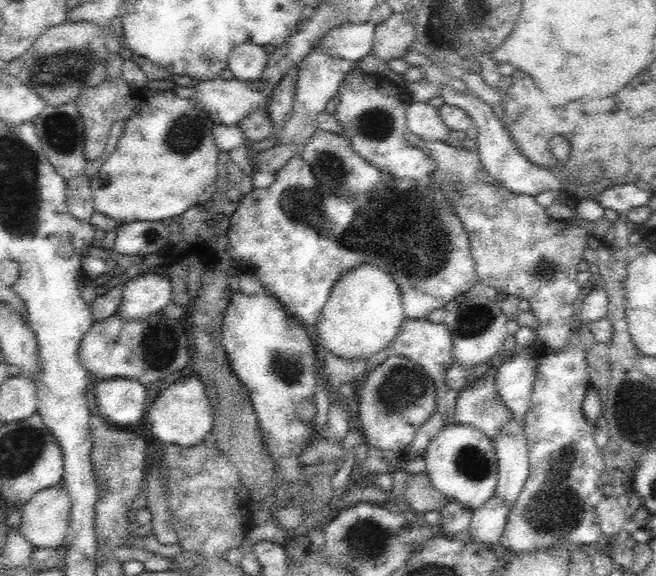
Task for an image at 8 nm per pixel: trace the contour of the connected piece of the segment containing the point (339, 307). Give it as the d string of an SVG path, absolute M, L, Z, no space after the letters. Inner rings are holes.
M360 266L338 280L318 318L316 332L330 354L367 361L393 342L405 319L400 289L392 276L374 266Z

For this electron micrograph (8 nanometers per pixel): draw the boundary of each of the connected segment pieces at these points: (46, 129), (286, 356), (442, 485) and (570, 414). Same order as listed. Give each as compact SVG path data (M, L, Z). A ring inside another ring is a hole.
M74 102L57 107L47 103L32 123L39 136L41 147L47 154L47 159L64 177L64 180L84 172L84 166L87 162L84 154L84 125Z
M236 291L232 294L230 299L230 304L226 308L223 324L221 327L222 331L222 344L225 348L226 355L228 355L228 360L234 374L237 378L246 386L247 392L249 393L250 400L254 410L256 411L256 416L258 417L258 423L260 423L260 431L262 431L262 440L264 441L264 445L266 445L266 451L272 460L276 459L285 459L287 456L294 455L298 456L306 445L310 442L310 438L312 438L312 432L314 432L314 424L311 421L302 421L298 415L294 412L296 410L296 404L302 402L302 400L309 400L313 401L313 397L317 392L317 384L318 380L317 377L320 375L320 362L319 356L317 355L314 342L312 338L308 336L306 333L306 328L300 322L296 321L286 310L282 307L282 304L278 301L274 295L271 295L267 292L262 293L254 293L254 294L246 294L241 291Z
M456 422L444 426L430 441L423 459L432 486L450 501L475 511L495 496L498 476L495 444L483 432Z
M572 332L563 349L554 351L544 347L539 350L530 410L522 422L529 450L529 475L516 504L509 509L505 532L498 546L522 552L552 546L558 540L568 542L570 547L604 544L602 526L595 508L605 497L601 486L598 486L598 478L605 470L605 464L602 462L602 450L594 442L594 426L590 426L582 410L586 392L592 387L584 349L579 333Z

